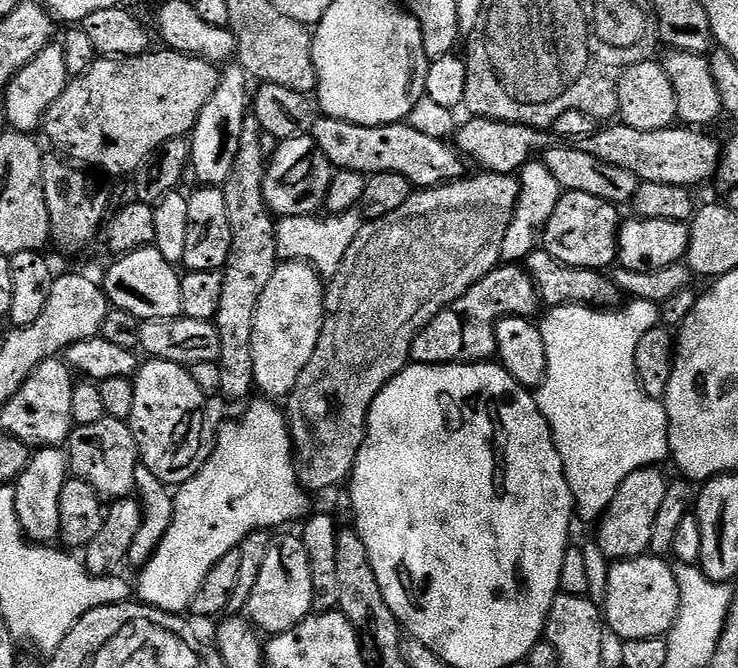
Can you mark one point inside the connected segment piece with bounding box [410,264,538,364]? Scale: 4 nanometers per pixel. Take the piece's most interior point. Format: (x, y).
(463, 332)

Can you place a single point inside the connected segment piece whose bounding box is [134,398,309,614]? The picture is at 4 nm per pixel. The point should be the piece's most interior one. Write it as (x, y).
(248, 484)

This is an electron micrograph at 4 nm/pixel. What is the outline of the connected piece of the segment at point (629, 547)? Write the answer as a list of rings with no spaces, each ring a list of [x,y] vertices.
[[[653,466],[634,470],[618,486],[612,500],[608,503],[603,516],[598,521],[595,544],[600,547],[604,559],[609,562],[617,560],[633,560],[636,556],[645,555],[650,544],[650,534],[654,530],[654,518],[658,518],[658,510],[662,507],[662,498],[666,498],[669,481],[664,480],[659,467]]]

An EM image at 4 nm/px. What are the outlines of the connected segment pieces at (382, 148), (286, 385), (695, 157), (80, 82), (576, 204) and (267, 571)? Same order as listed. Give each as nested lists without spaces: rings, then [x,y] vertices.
[[[321,115],[313,119],[310,135],[318,150],[322,150],[324,157],[331,162],[333,169],[341,172],[357,172],[365,178],[383,172],[402,174],[402,178],[406,178],[416,190],[436,188],[440,184],[447,184],[449,180],[461,179],[466,172],[465,157],[451,143],[443,144],[438,137],[420,128],[423,127],[408,122],[362,126]]]
[[[303,260],[277,263],[266,290],[258,302],[254,318],[252,357],[254,358],[254,384],[265,397],[287,397],[294,390],[302,370],[310,362],[318,346],[324,321],[325,281],[311,264]]]
[[[608,122],[603,126],[597,127],[596,131],[592,133],[591,136],[582,136],[579,140],[575,141],[574,146],[578,150],[582,150],[586,154],[594,154],[594,158],[602,158],[602,162],[610,162],[610,166],[622,166],[622,170],[630,170],[630,174],[634,174],[637,181],[640,182],[667,182],[670,186],[682,186],[686,189],[691,189],[692,184],[698,184],[702,180],[715,175],[717,168],[720,164],[720,154],[722,151],[721,145],[719,143],[715,144],[710,137],[707,136],[707,131],[697,130],[692,126],[673,126],[670,128],[663,128],[662,130],[634,130],[634,126],[626,126],[619,122]]]
[[[149,50],[142,56],[97,58],[81,76],[71,77],[64,93],[44,116],[42,133],[45,138],[54,147],[61,148],[56,150],[77,165],[101,168],[108,176],[131,177],[142,162],[146,162],[149,154],[162,146],[162,142],[187,137],[196,125],[202,106],[206,106],[214,94],[221,69],[213,61],[200,56],[187,56],[171,50],[156,51]]]
[[[564,192],[544,227],[543,251],[550,253],[558,264],[565,264],[567,268],[611,269],[617,263],[616,234],[622,223],[620,212],[617,205],[609,200],[594,198],[594,194]]]
[[[276,534],[268,541],[266,562],[248,599],[246,616],[261,633],[275,634],[298,626],[312,612],[312,579],[304,541],[299,535]]]

